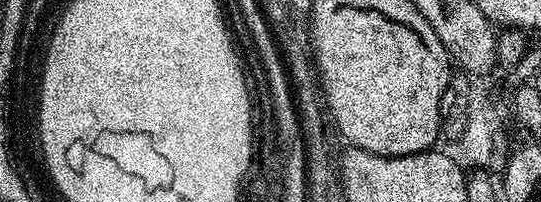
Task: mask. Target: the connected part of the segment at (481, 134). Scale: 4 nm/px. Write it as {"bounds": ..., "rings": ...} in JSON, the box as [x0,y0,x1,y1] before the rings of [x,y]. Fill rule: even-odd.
{"bounds":[443,70,512,175],"rings":[[[493,70],[471,78],[470,89],[473,95],[470,98],[468,125],[465,126],[464,136],[443,144],[445,156],[451,157],[465,171],[481,170],[498,175],[505,170],[510,159],[512,142],[508,139],[505,127],[506,122],[511,122],[512,119],[510,91],[504,87],[504,79],[498,74],[497,70]]]}

